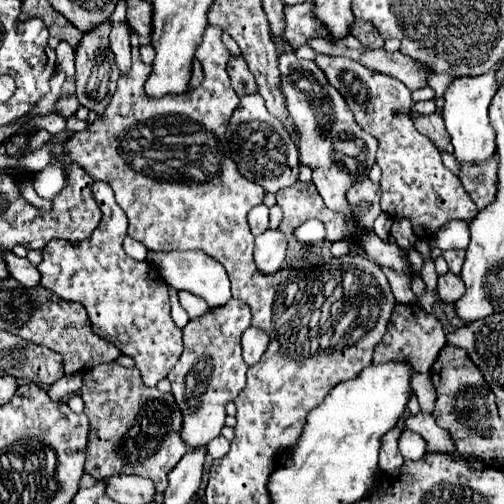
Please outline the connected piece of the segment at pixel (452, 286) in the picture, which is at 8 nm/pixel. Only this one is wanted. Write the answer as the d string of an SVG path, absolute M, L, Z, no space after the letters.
M447 272L443 276L439 276L439 284L437 284L437 294L443 302L457 302L457 298L461 298L465 292L465 284L461 284L461 276Z

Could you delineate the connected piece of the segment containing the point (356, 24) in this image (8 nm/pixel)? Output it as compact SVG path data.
M361 18L353 20L353 32L351 34L357 36L361 40L361 44L367 48L383 48L383 40L381 40L379 32L375 30L375 26L361 20Z

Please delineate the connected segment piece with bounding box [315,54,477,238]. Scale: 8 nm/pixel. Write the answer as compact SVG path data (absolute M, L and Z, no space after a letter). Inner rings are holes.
M317 54L315 62L325 72L329 84L333 84L333 88L337 88L345 98L355 116L355 122L379 140L377 164L383 172L381 208L385 214L395 218L409 218L417 238L435 236L437 230L449 220L461 218L469 222L475 218L477 206L465 192L459 176L443 166L439 150L413 126L409 116L411 92L405 88L405 84L393 80L391 76L373 72L349 58Z

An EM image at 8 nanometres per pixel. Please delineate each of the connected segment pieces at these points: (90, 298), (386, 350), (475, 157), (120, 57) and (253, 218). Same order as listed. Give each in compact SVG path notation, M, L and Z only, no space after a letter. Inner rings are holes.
M95 182L93 196L103 210L99 226L89 238L77 242L75 246L61 244L49 270L45 246L43 262L37 266L41 282L49 282L47 288L57 296L81 302L89 314L93 332L115 344L123 354L131 356L137 362L141 378L147 386L157 386L159 380L167 378L183 352L181 330L171 318L169 288L149 262L137 262L125 256L121 242L127 236L127 216L117 206L109 184Z
M395 304L393 316L387 324L387 332L377 344L373 352L373 364L389 362L389 360L409 360L417 372L429 372L429 368L435 364L441 348L445 346L445 332L441 328L441 322L425 312L419 304L409 306L409 304Z
M491 68L483 76L459 78L447 88L447 92L443 96L443 120L445 120L447 132L449 132L453 148L455 148L455 158L459 162L479 164L479 162L491 158L495 152L495 134L489 124L489 104L497 92L495 72L497 72L497 68Z
M117 22L111 28L111 50L115 54L117 66L121 70L121 74L127 74L131 68L131 44L129 44L129 36L131 36L131 28L129 22Z
M259 204L249 212L249 228L253 236L259 236L269 228L269 208L265 204Z

